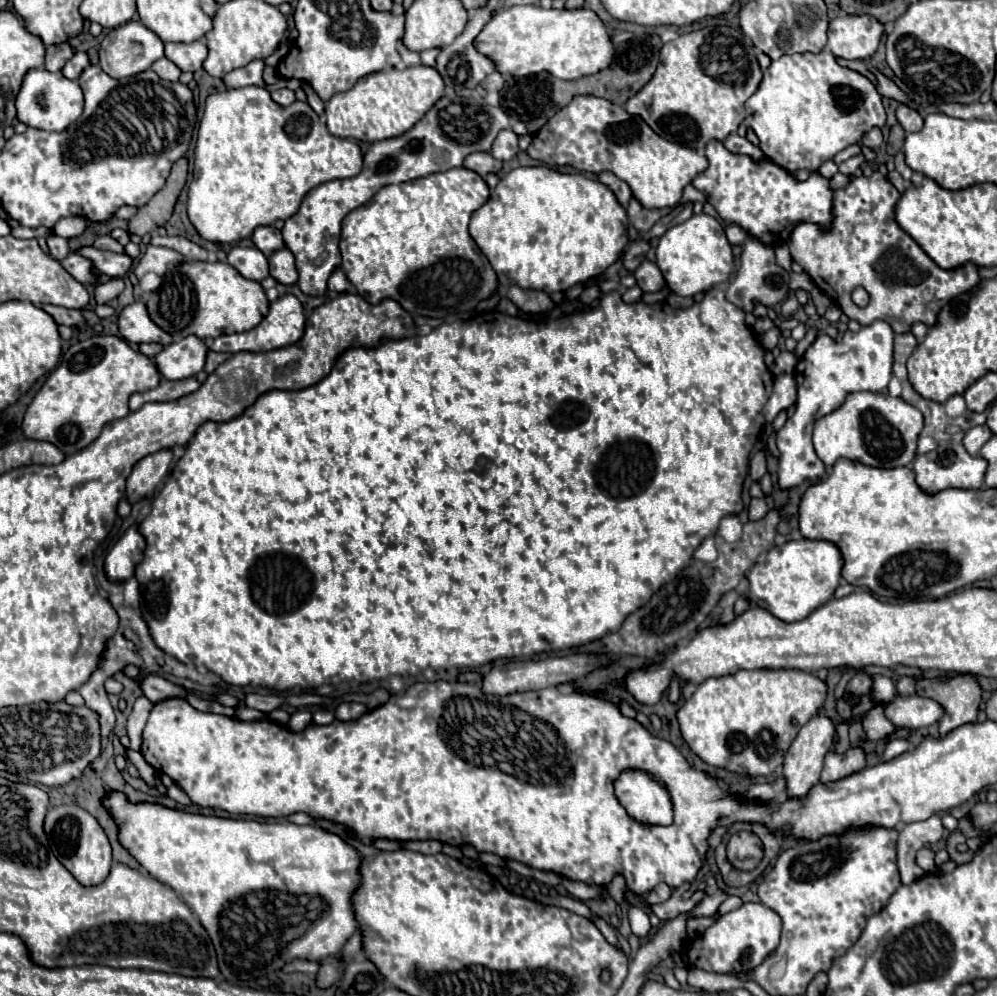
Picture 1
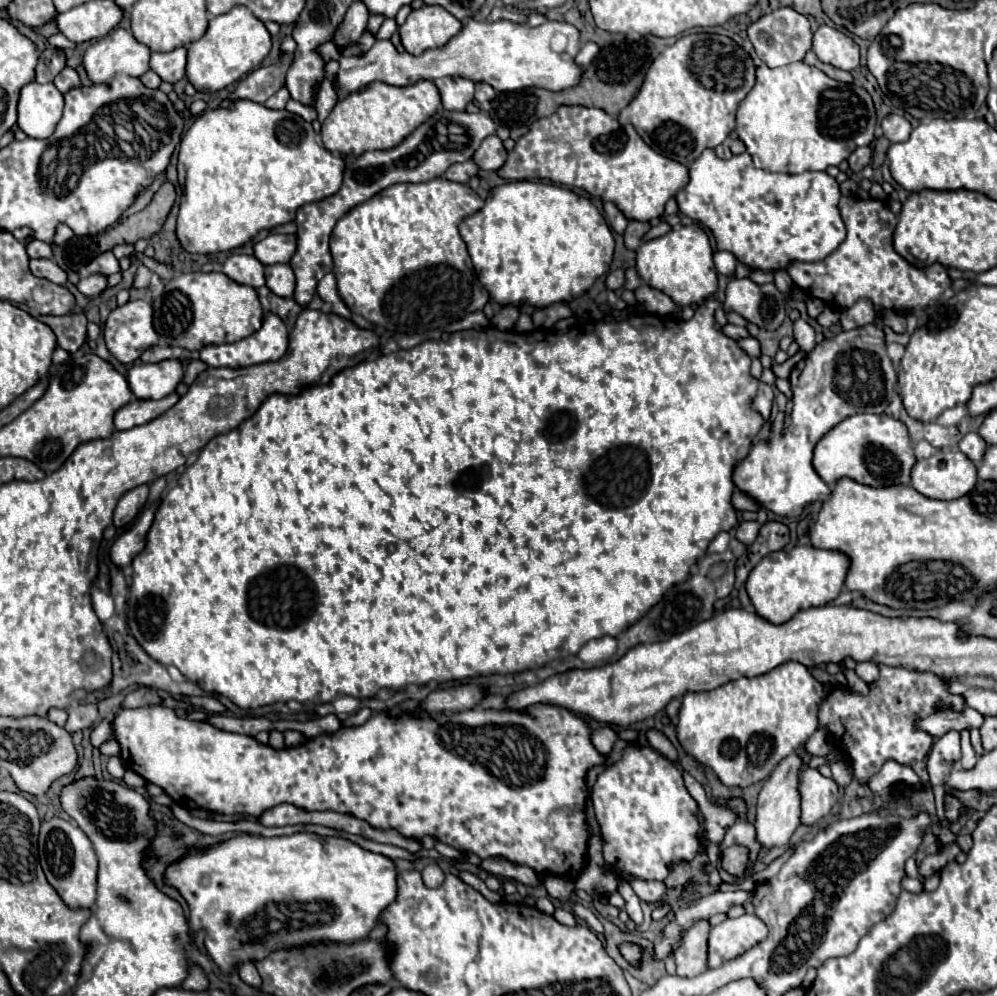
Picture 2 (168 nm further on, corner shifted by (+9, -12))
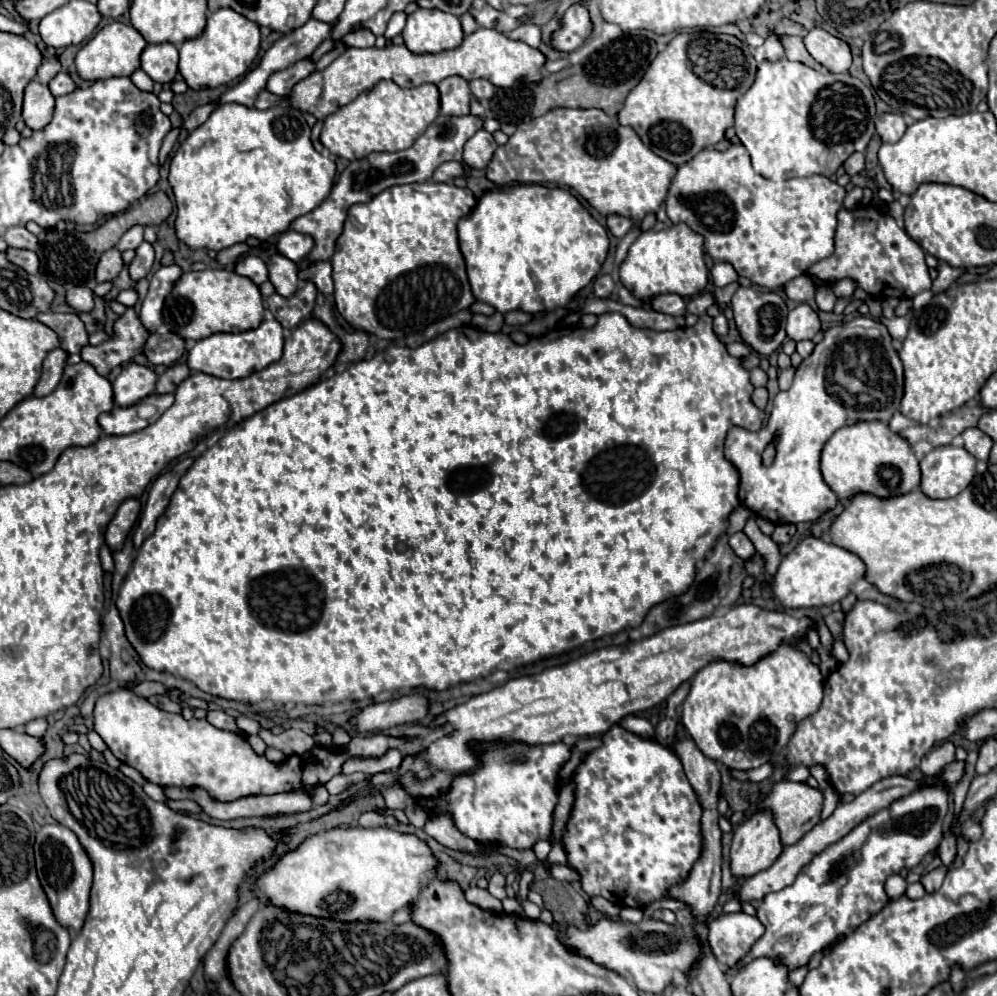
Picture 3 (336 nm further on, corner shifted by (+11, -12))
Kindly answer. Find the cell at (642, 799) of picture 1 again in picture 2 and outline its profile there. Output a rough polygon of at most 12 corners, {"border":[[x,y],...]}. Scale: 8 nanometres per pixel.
{"border":[[628,743],[598,775],[604,863],[664,881],[696,857],[678,767]]}

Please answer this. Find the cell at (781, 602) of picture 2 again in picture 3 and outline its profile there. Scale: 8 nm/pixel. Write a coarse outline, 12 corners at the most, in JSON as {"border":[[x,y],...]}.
{"border":[[806,537],[762,583],[786,609],[846,597],[860,557]]}

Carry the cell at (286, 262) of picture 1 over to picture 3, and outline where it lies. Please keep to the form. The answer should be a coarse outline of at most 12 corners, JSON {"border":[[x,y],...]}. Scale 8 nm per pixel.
{"border":[[270,255],[270,283],[290,297],[298,289],[298,265],[284,255]]}

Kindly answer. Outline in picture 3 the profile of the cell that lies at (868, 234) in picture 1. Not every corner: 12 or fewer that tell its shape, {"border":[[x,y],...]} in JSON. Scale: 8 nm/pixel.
{"border":[[838,211],[836,251],[806,275],[874,297],[932,289],[924,249],[888,213]]}

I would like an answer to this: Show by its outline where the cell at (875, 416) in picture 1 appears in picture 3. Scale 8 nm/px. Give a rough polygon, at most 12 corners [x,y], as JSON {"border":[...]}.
{"border":[[884,421],[840,427],[822,449],[822,477],[904,495],[920,485],[908,441]]}

